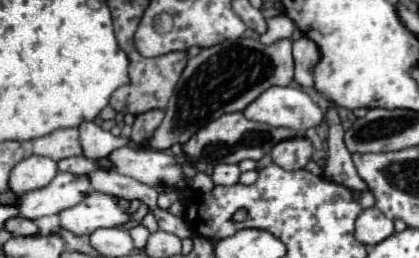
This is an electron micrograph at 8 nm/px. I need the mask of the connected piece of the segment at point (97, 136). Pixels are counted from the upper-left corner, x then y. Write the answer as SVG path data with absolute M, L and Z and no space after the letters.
M84 122L84 124L80 124L78 132L80 132L82 152L90 160L106 158L112 150L128 144L126 138L112 136L108 130L102 130L96 122Z

